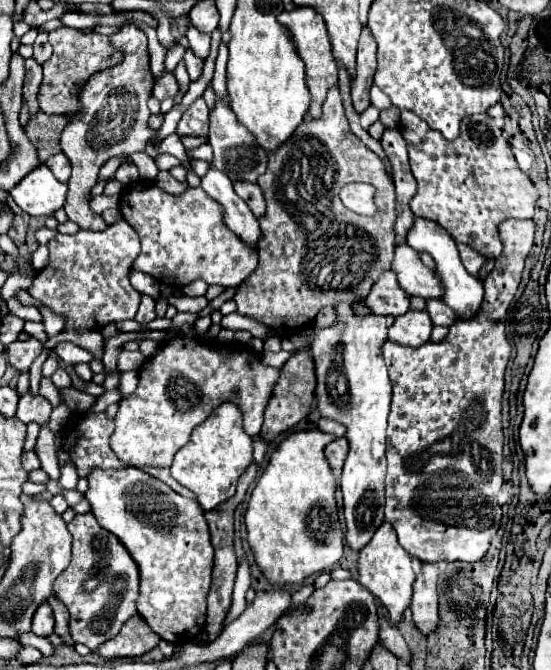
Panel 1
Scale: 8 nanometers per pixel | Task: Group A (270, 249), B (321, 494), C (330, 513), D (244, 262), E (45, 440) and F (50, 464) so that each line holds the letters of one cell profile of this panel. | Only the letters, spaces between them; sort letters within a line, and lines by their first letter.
A
B C
D
E F

